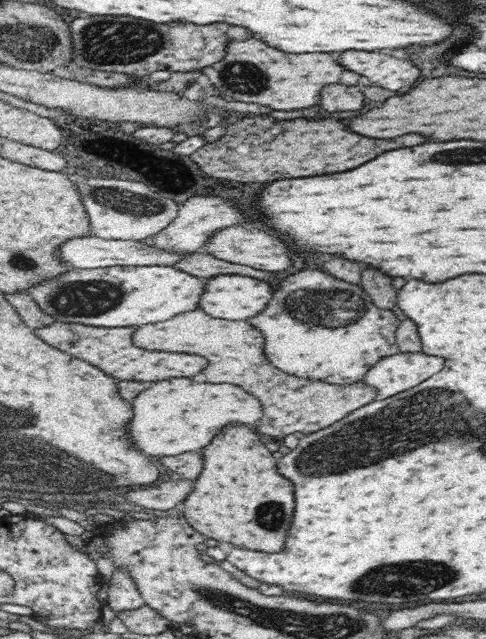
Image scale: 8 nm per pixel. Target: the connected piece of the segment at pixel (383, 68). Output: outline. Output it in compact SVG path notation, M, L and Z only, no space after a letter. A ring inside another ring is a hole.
M342 52L338 64L368 78L374 86L394 92L412 86L418 78L418 70L410 62L378 52Z

